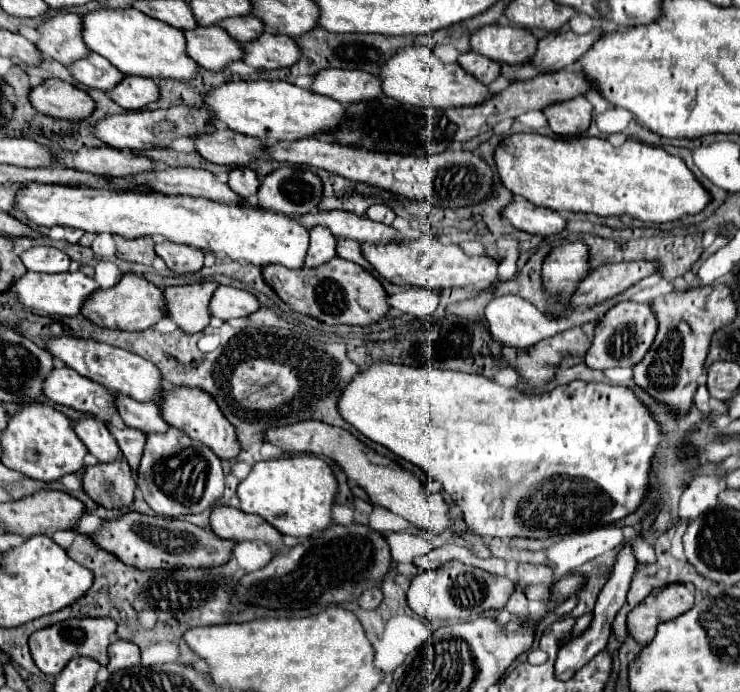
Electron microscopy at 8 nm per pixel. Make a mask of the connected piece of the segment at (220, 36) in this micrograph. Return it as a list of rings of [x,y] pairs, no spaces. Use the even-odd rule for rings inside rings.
[[[199,26],[195,30],[185,32],[187,38],[187,54],[201,66],[213,72],[225,70],[231,62],[241,60],[245,56],[243,46],[225,32],[221,26]]]

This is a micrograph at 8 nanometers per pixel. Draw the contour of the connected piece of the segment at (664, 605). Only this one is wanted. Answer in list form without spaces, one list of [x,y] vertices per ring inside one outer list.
[[[673,584],[651,592],[637,608],[627,614],[627,634],[645,646],[653,640],[657,624],[675,620],[677,616],[687,612],[693,602],[693,584]]]

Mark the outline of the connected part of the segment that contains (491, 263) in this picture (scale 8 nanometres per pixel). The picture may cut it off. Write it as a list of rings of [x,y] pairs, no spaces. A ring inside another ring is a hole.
[[[427,234],[407,244],[361,244],[363,256],[389,282],[399,286],[421,286],[427,290],[463,288],[469,284],[497,282],[499,262],[489,256],[467,256],[457,244],[445,244]]]

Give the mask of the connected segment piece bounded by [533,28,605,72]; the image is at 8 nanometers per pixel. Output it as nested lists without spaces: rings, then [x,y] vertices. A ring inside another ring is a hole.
[[[595,28],[587,34],[575,34],[573,30],[567,30],[555,36],[547,36],[537,44],[533,66],[537,66],[541,72],[557,72],[575,66],[603,34],[605,32],[601,28]]]

